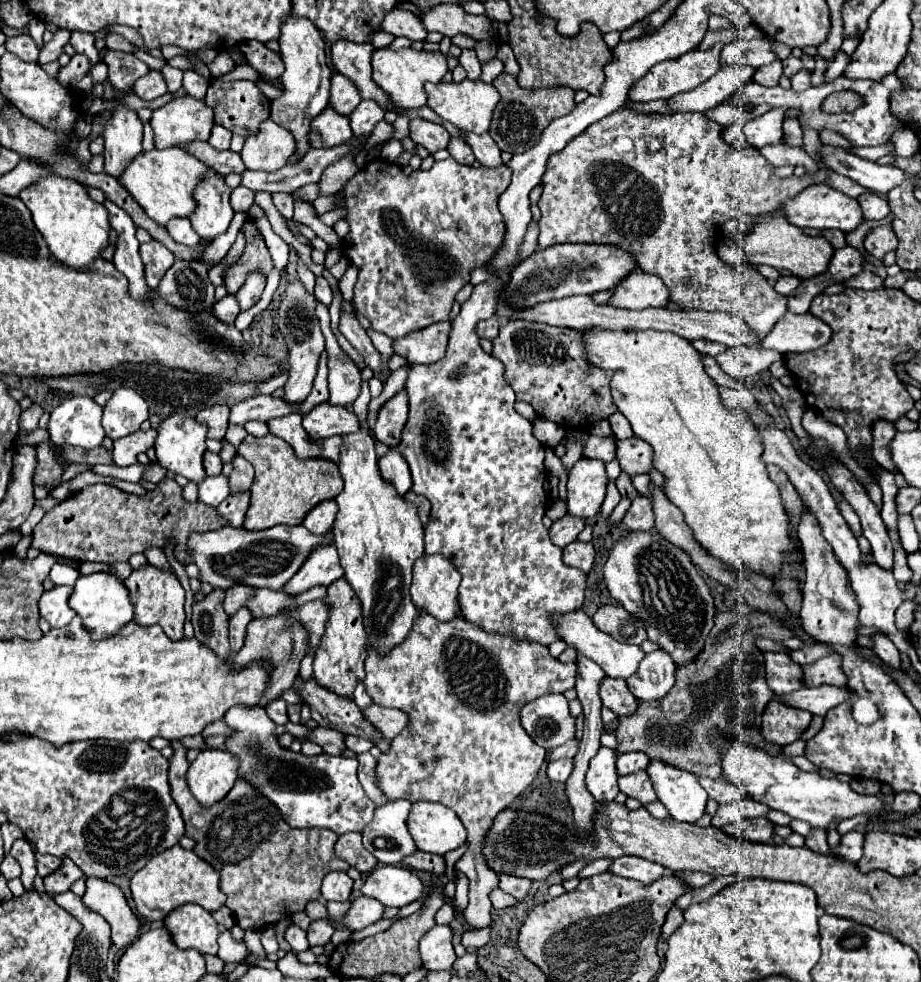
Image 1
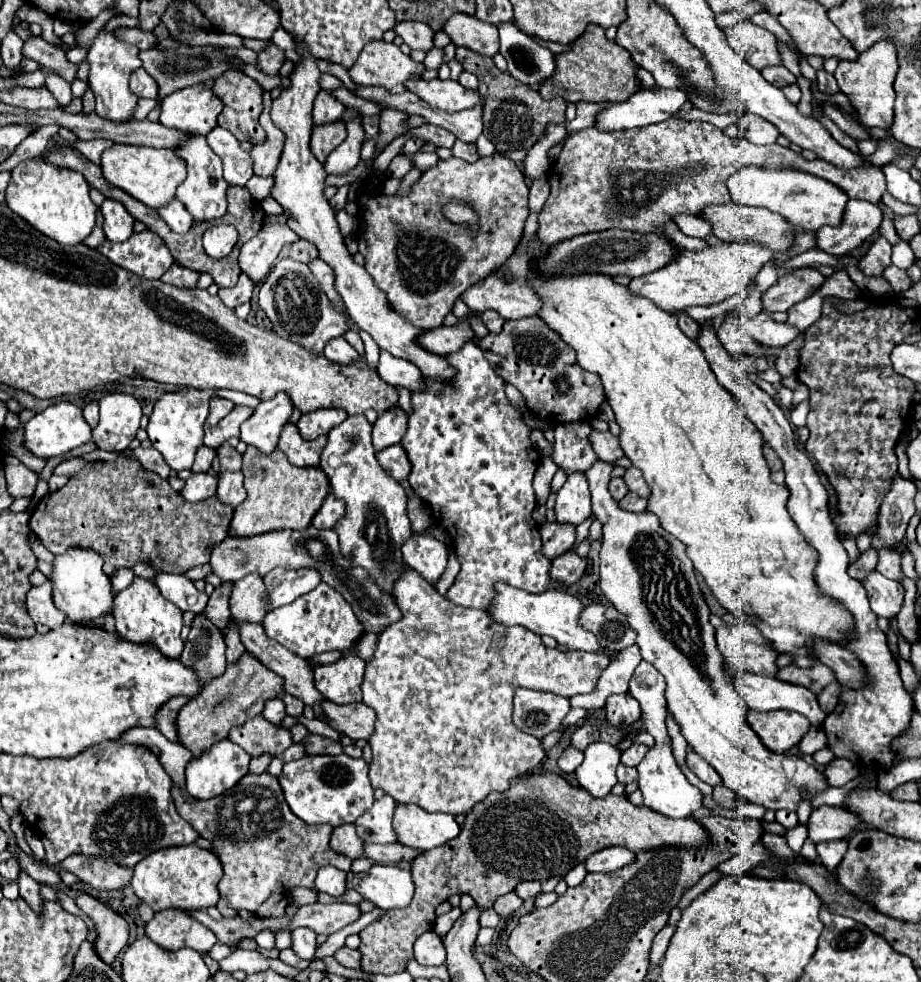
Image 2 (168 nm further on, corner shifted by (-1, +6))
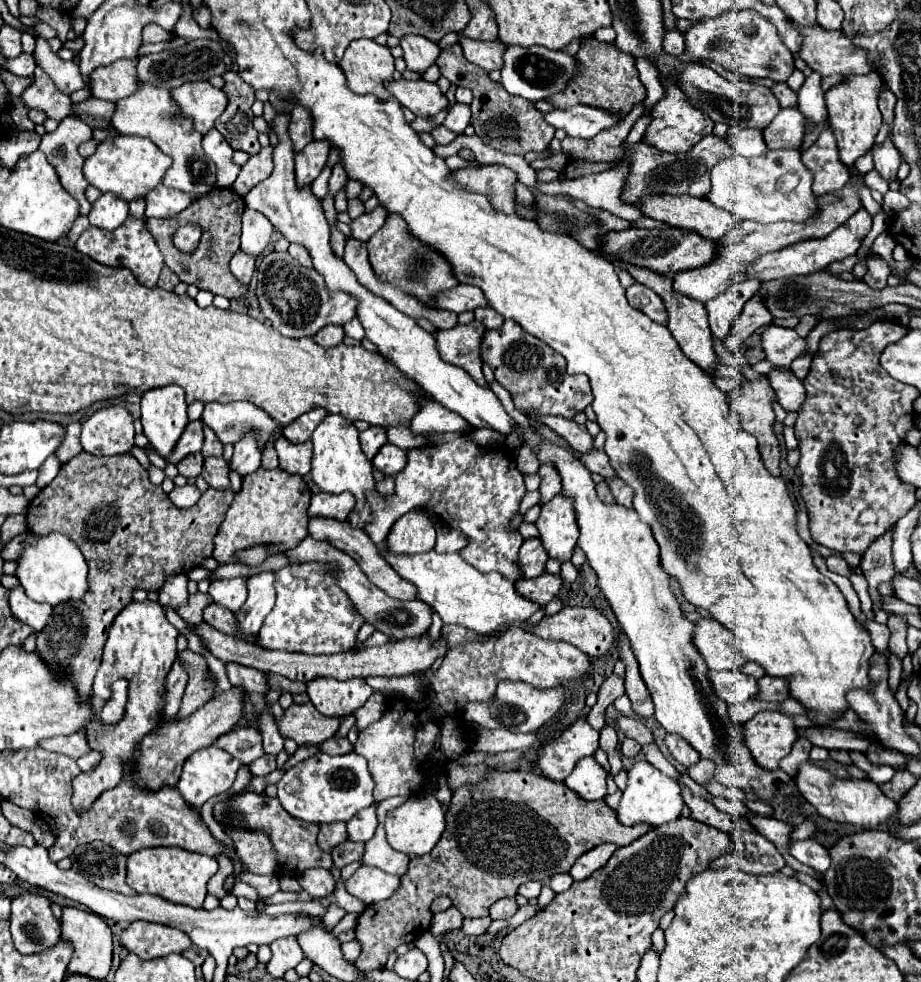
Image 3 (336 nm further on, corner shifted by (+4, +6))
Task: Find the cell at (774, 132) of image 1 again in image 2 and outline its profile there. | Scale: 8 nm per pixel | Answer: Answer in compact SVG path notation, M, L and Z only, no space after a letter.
M751 113L741 117L737 125L739 125L741 137L753 145L771 145L779 137L779 131L769 121Z

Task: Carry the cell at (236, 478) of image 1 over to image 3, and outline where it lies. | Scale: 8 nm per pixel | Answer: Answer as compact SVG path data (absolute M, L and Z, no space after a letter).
M204 425L204 435L206 435L206 439L204 439L204 447L202 447L202 455L204 457L222 457L222 443L220 443L220 439L212 433L212 429L208 429L206 425Z

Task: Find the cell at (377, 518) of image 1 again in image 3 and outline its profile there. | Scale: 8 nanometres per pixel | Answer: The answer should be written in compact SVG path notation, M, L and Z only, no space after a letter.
M328 415L312 433L312 443L314 443L314 455L312 455L310 479L324 493L350 491L356 497L356 505L348 515L348 523L352 529L364 529L372 521L372 509L368 505L366 491L376 491L376 479L372 461L362 453L358 429L354 427L352 421L340 415Z

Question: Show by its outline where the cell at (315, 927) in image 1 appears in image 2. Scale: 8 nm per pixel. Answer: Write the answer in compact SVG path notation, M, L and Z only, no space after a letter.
M299 927L291 931L291 949L299 959L313 959L315 953L315 933L307 927Z

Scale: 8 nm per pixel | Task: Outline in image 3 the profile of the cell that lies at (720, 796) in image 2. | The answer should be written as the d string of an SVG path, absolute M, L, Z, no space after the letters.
M698 761L692 769L688 769L688 775L700 785L708 785L714 775L714 765L712 761Z

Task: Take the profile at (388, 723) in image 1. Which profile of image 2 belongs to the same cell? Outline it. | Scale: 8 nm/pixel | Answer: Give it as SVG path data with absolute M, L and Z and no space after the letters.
M331 701L321 703L321 715L329 727L347 735L349 739L369 739L373 733L373 725L377 715L365 703L349 703L349 705L335 705Z

